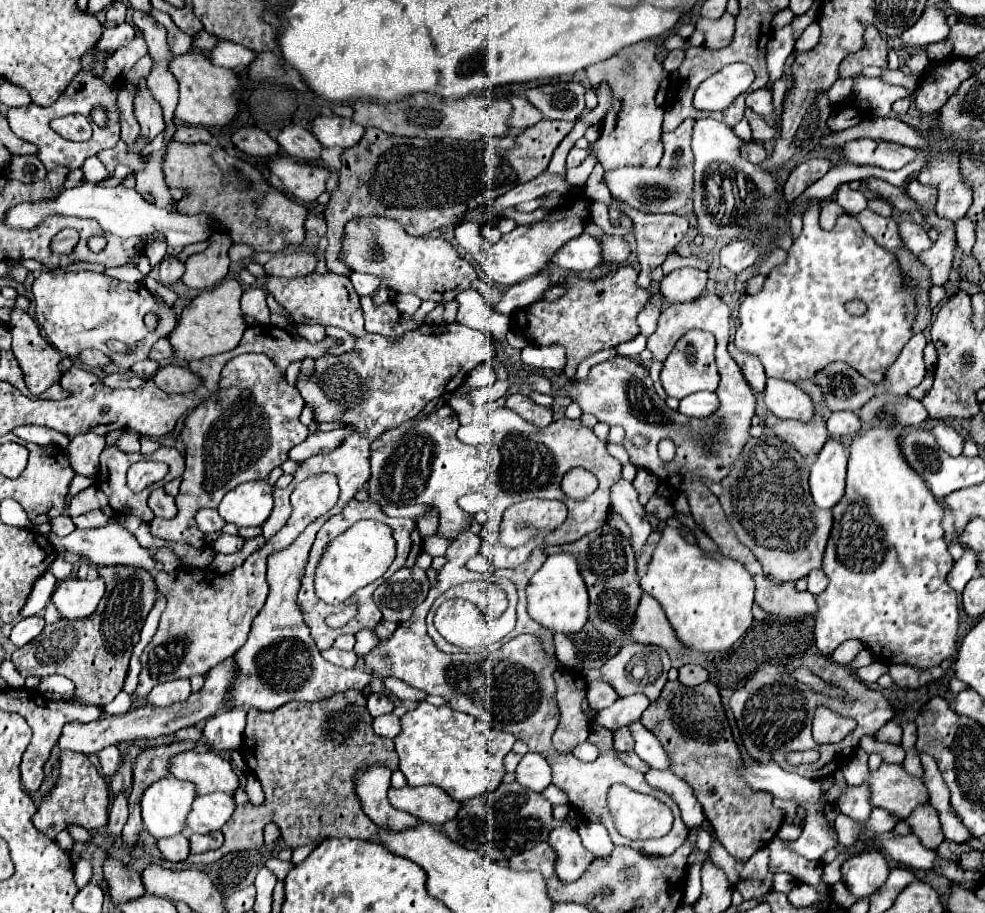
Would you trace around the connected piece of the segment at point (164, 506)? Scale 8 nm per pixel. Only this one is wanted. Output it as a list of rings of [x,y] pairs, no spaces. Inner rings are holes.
[[[163,487],[151,491],[149,509],[155,513],[155,517],[163,517],[163,519],[173,519],[177,515],[175,499],[171,495],[167,495]]]

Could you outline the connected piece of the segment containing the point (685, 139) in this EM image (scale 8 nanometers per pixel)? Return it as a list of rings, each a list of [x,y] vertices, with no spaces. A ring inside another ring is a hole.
[[[685,119],[675,131],[661,135],[661,141],[665,145],[665,155],[659,163],[661,167],[677,167],[693,163],[691,133],[693,133],[693,119]]]

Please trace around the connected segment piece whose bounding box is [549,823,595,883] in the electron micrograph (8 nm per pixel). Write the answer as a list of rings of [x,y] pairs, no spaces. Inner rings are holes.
[[[569,825],[555,827],[549,835],[549,845],[557,851],[557,875],[565,883],[571,883],[583,875],[589,863],[595,859],[591,851],[587,851],[581,843],[581,837]]]

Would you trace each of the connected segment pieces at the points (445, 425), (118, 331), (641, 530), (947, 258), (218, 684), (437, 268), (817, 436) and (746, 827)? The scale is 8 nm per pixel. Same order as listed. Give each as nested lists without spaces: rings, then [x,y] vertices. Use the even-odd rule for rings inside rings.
[[[441,405],[437,411],[425,417],[413,417],[407,423],[401,423],[397,429],[385,431],[379,439],[371,443],[371,477],[367,481],[369,497],[379,505],[411,505],[411,503],[427,503],[437,507],[439,511],[438,535],[447,539],[455,539],[461,531],[469,529],[473,517],[467,515],[459,505],[457,499],[465,493],[479,491],[481,483],[487,479],[489,459],[485,447],[471,447],[457,439],[459,421],[455,411],[449,405]]]
[[[61,271],[61,273],[41,273],[33,281],[33,301],[37,323],[47,333],[51,345],[63,356],[76,357],[80,350],[101,349],[119,367],[129,369],[133,363],[147,359],[151,345],[169,335],[177,325],[177,315],[171,305],[155,299],[143,283],[123,283],[105,273],[95,271]],[[145,313],[159,313],[159,327],[151,333],[147,331],[143,317]],[[117,339],[121,343],[137,343],[131,353],[113,353],[105,343]]]
[[[619,479],[611,487],[611,511],[621,515],[625,519],[625,523],[631,527],[631,535],[633,535],[631,543],[633,543],[635,553],[639,555],[645,539],[649,537],[649,533],[653,529],[645,517],[645,509],[639,503],[639,495],[637,495],[631,481]]]
[[[935,213],[925,215],[929,225],[937,229],[939,237],[929,251],[919,253],[919,259],[931,269],[933,285],[945,285],[949,273],[953,269],[953,255],[955,255],[955,225],[947,219],[939,219]]]
[[[225,659],[217,667],[213,667],[207,673],[205,685],[199,693],[189,695],[185,703],[175,703],[171,707],[135,707],[127,711],[125,715],[113,715],[113,717],[101,717],[91,723],[81,723],[81,721],[71,721],[63,727],[61,737],[59,737],[59,747],[69,749],[69,751],[79,751],[79,753],[97,753],[99,749],[107,745],[119,745],[121,741],[135,741],[135,739],[155,739],[161,735],[173,735],[181,727],[195,725],[203,719],[209,719],[217,711],[223,711],[227,707],[227,691],[231,689],[231,683],[235,683],[235,661]]]
[[[359,217],[347,223],[341,239],[339,257],[351,271],[371,273],[385,279],[383,289],[391,289],[395,293],[415,293],[423,301],[425,299],[433,299],[437,303],[451,301],[457,297],[457,293],[467,289],[473,279],[477,279],[475,277],[477,273],[471,267],[471,263],[463,261],[459,253],[451,247],[451,243],[443,241],[443,237],[425,237],[425,239],[409,237],[405,235],[399,223],[385,217]],[[377,243],[385,253],[385,259],[379,263],[367,259],[371,245]]]
[[[797,381],[797,385],[807,391],[815,403],[815,417],[811,423],[801,423],[801,421],[787,421],[787,419],[779,419],[773,417],[769,411],[765,413],[763,425],[773,429],[773,433],[783,439],[785,443],[789,443],[791,447],[795,447],[803,457],[809,455],[817,455],[821,451],[821,445],[827,441],[829,433],[825,429],[825,423],[821,419],[821,407],[823,407],[823,397],[821,391],[815,383],[807,381]]]
[[[669,681],[659,699],[643,711],[641,723],[663,743],[663,749],[673,761],[673,773],[689,783],[717,839],[731,857],[743,863],[755,851],[769,845],[783,825],[783,809],[773,807],[769,793],[751,791],[737,777],[741,753],[733,741],[719,691],[713,683],[707,681],[697,687],[683,685],[681,689],[679,681]]]

